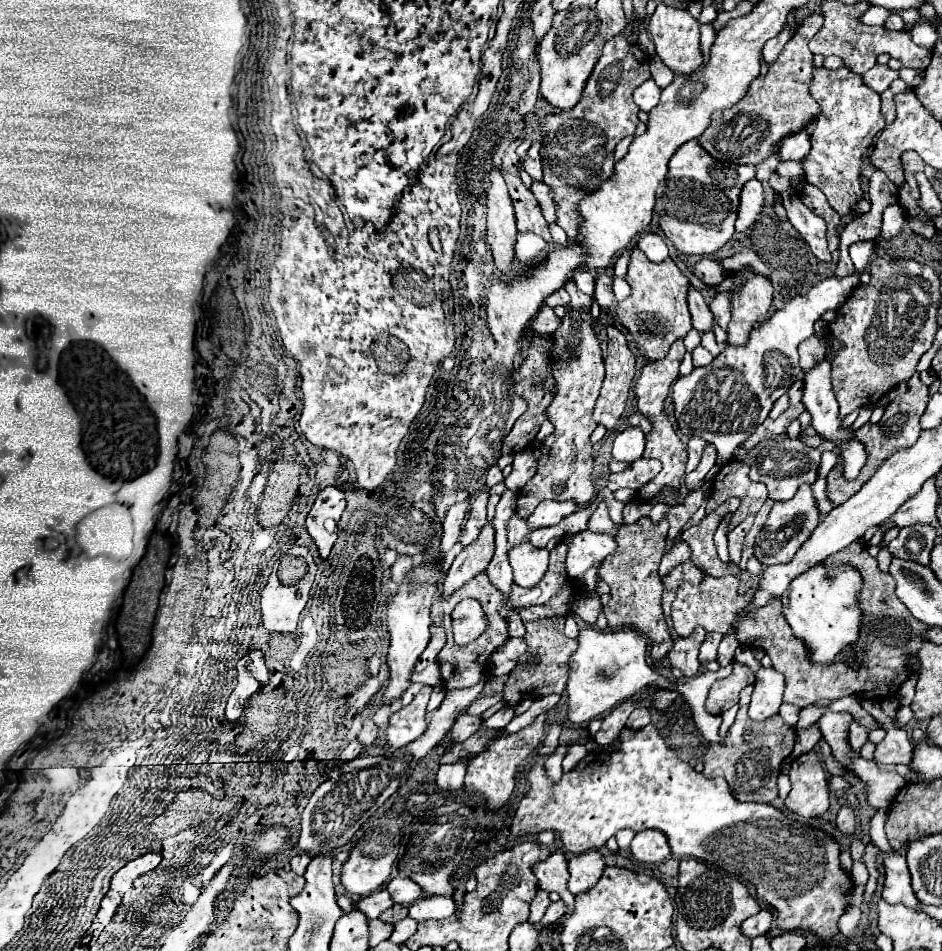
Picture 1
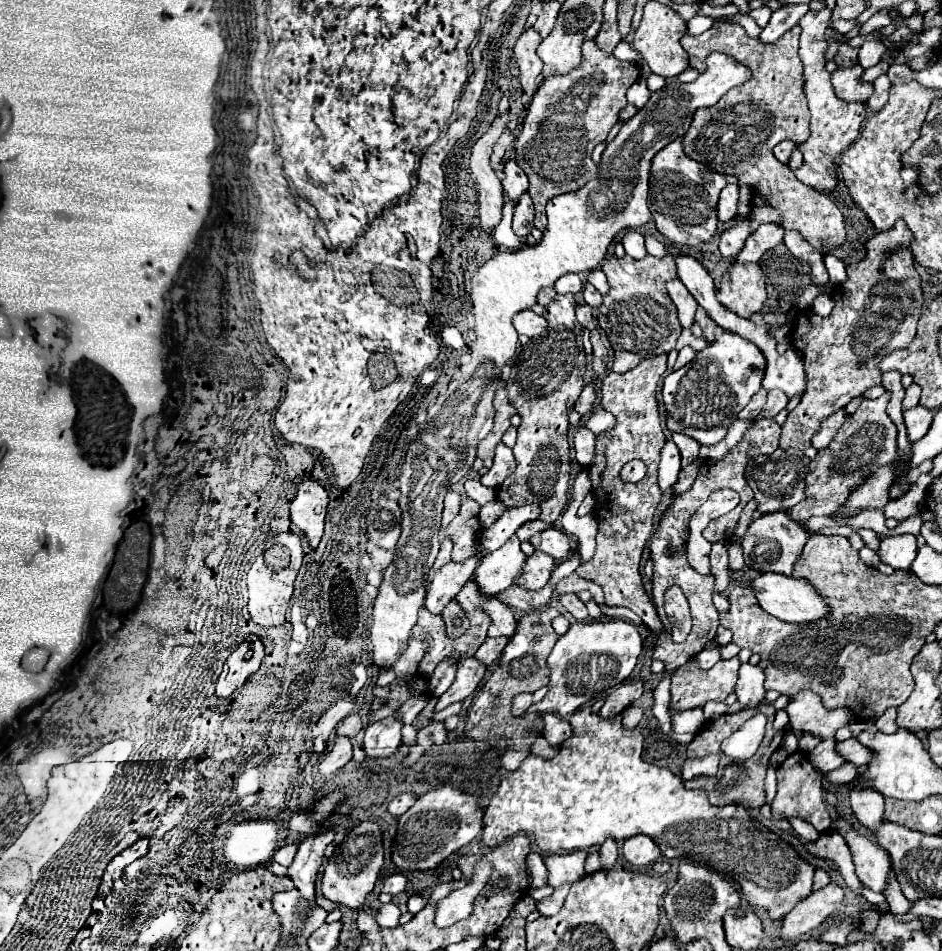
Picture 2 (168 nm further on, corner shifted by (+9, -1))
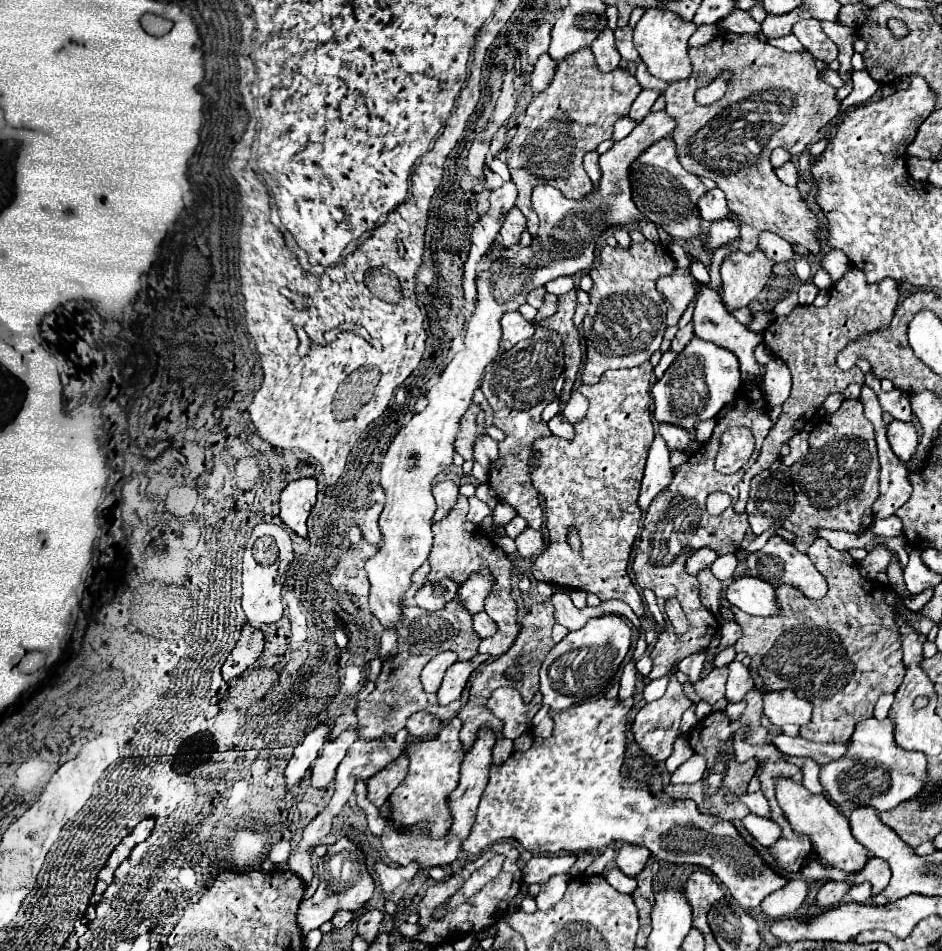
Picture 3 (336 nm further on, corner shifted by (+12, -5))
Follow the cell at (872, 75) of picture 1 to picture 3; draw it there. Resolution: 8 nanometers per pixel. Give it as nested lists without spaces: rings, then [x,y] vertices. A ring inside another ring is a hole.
[[[722,33],[706,45],[688,47],[688,55],[692,61],[692,75],[684,81],[670,83],[664,91],[666,111],[670,117],[676,119],[676,129],[672,137],[676,141],[678,159],[682,167],[698,177],[710,177],[726,193],[730,215],[736,213],[740,219],[738,249],[742,253],[752,253],[752,249],[756,249],[756,241],[762,231],[778,233],[788,243],[804,245],[810,253],[818,253],[820,223],[816,219],[816,213],[808,207],[798,187],[788,187],[776,177],[774,167],[770,163],[770,153],[774,147],[784,147],[792,151],[792,155],[800,155],[816,139],[818,131],[840,113],[842,103],[836,99],[836,89],[822,81],[814,57],[806,49],[788,53],[768,43],[762,43],[754,35],[746,33]],[[720,69],[730,69],[734,73],[726,95],[710,107],[698,105],[694,101],[694,91],[712,81],[716,73],[720,73]]]

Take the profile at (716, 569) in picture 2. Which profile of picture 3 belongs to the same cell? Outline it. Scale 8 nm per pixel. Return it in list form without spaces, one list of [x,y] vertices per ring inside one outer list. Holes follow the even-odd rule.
[[[702,569],[698,573],[698,581],[700,581],[700,599],[702,599],[702,603],[712,613],[718,613],[720,611],[720,599],[722,599],[722,581],[716,579],[710,569]]]

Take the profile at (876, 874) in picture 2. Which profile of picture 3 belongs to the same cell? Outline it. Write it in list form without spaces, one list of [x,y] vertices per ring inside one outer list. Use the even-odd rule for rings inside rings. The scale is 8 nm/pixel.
[[[778,779],[776,781],[776,799],[778,799],[778,805],[782,807],[784,815],[788,817],[792,829],[796,833],[810,835],[812,843],[816,845],[818,857],[824,863],[830,863],[832,867],[838,867],[842,871],[862,871],[866,867],[866,863],[870,859],[868,849],[864,849],[864,845],[860,845],[852,837],[848,819],[824,795],[812,795],[804,789],[804,785],[796,785],[788,779]]]

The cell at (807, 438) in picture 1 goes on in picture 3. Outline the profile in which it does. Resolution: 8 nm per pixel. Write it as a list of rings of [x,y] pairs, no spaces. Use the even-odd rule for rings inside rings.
[[[852,267],[848,273],[830,289],[830,301],[826,307],[814,307],[814,305],[798,305],[790,315],[776,317],[776,321],[766,329],[764,343],[774,351],[776,357],[780,357],[788,369],[792,371],[792,393],[782,405],[782,415],[770,429],[762,453],[758,461],[746,471],[742,483],[740,483],[740,497],[734,503],[736,513],[746,511],[748,501],[748,483],[750,479],[770,467],[778,457],[784,443],[788,443],[796,433],[804,429],[808,423],[808,415],[816,415],[832,393],[844,393],[850,383],[864,385],[864,373],[860,369],[840,371],[836,365],[836,355],[840,349],[846,349],[852,341],[858,341],[864,333],[876,333],[886,329],[896,313],[900,301],[900,283],[894,279],[882,279],[880,283],[868,283],[864,277],[864,271]]]

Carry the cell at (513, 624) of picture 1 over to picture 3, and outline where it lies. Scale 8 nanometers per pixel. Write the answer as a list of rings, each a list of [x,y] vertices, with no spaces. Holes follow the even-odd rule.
[[[482,611],[482,613],[474,615],[474,631],[476,631],[480,637],[492,637],[492,635],[498,631],[498,625]]]

